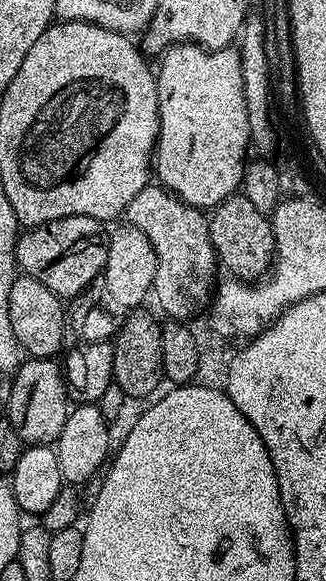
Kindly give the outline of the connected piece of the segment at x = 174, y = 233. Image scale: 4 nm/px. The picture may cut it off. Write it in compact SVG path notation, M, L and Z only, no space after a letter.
M150 184L127 204L123 218L128 225L137 226L139 232L151 240L151 248L155 248L157 267L152 293L155 298L157 294L157 302L169 313L168 317L185 320L196 306L204 307L215 286L213 273L219 270L206 215L198 207L189 206L182 198L169 193L164 186Z

